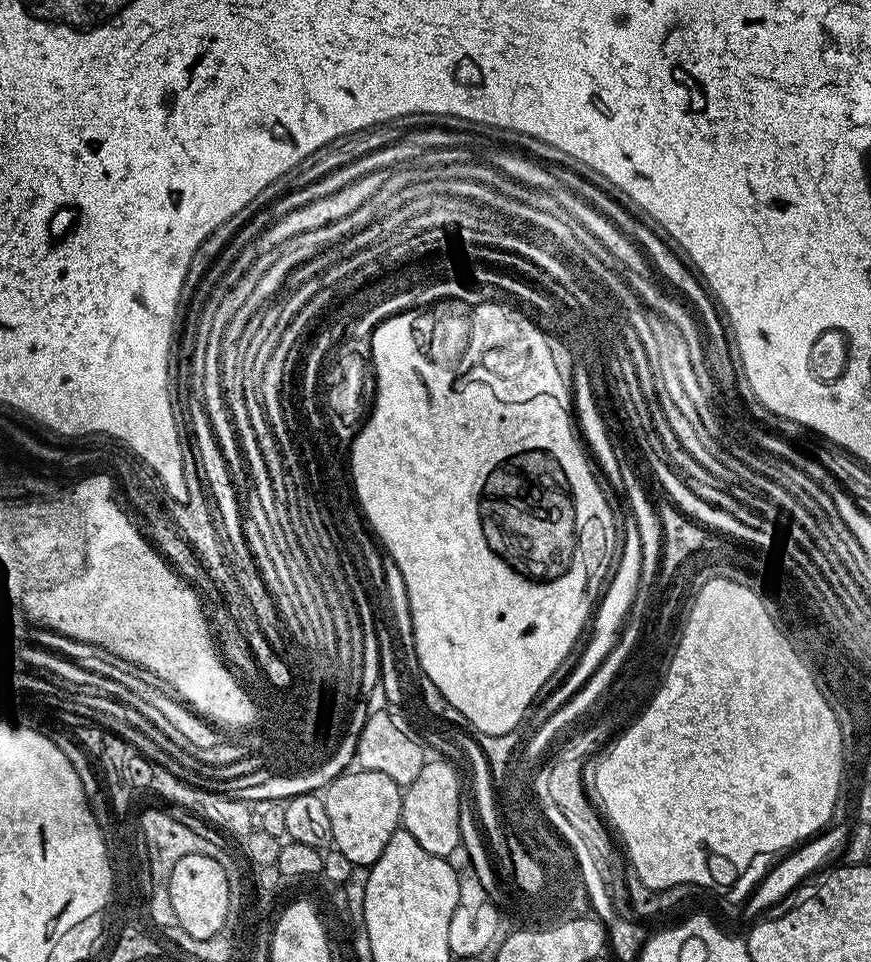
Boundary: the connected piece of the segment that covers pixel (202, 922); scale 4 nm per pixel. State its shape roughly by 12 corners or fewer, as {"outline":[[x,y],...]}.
{"outline":[[186,854],[168,889],[191,938],[222,930],[232,899],[212,856]]}

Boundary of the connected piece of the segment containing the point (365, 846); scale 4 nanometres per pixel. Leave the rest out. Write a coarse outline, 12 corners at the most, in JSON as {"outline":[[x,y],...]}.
{"outline":[[348,770],[322,792],[332,844],[371,866],[401,827],[401,785]]}

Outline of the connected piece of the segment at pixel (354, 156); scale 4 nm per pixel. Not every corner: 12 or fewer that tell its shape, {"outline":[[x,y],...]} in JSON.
{"outline":[[406,114],[330,138],[270,182],[256,204],[285,194],[386,146],[436,130],[432,114]]}

